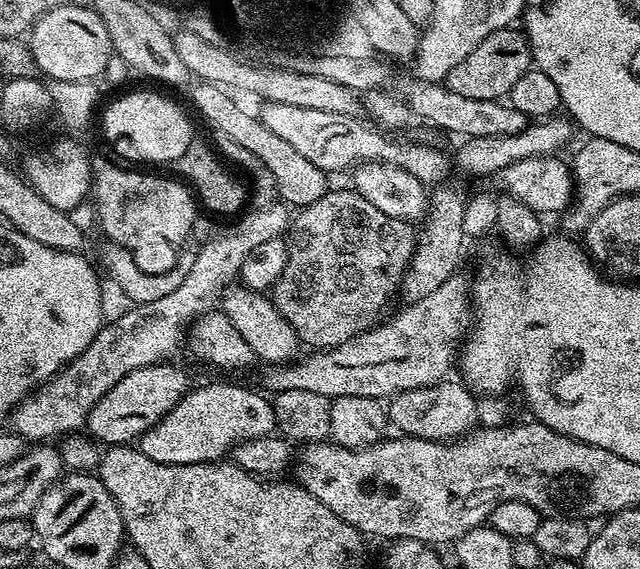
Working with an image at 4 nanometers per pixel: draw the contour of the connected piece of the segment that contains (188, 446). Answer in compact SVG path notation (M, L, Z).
M207 383L204 387L188 390L187 394L179 400L174 408L167 415L163 416L151 427L147 428L137 440L139 450L144 451L150 459L158 463L210 463L212 461L219 461L224 458L232 450L232 446L244 439L259 438L262 436L270 436L276 430L276 423L274 417L274 409L272 407L272 400L266 394L258 395L255 391L250 391L247 387L238 387L235 383Z

